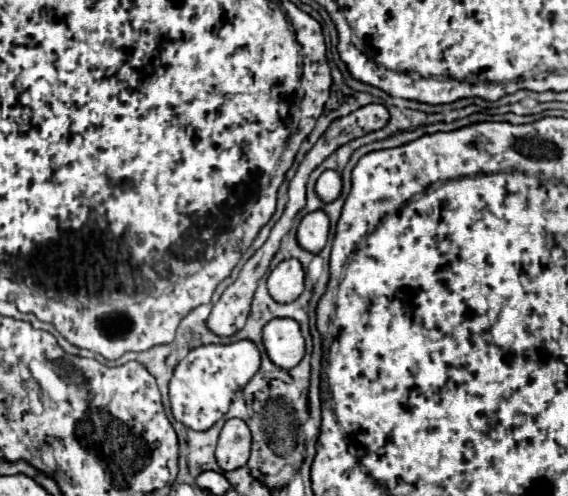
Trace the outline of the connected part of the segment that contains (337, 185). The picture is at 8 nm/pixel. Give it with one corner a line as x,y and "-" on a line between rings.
326,170
324,174
320,174
318,182
316,182
316,194
322,202
332,202
340,196
342,190
342,180
340,174
334,170

